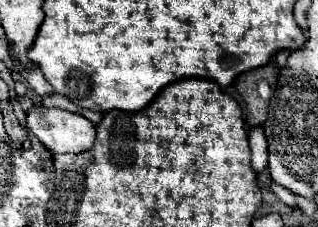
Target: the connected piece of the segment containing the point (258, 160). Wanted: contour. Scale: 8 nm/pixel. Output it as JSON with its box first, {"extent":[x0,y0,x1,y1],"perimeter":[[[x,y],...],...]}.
{"extent":[249,127,267,171],"perimeter":[[[251,127],[249,145],[251,145],[253,169],[261,171],[267,165],[267,139],[265,139],[265,133],[261,127]]]}

